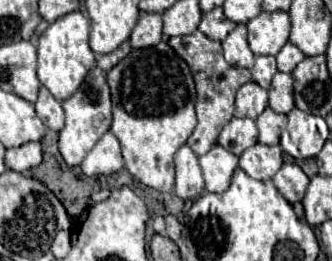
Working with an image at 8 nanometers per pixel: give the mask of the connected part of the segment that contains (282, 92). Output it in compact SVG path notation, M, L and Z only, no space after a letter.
M277 72L273 76L271 88L269 88L269 108L281 114L287 114L295 108L293 104L293 78L291 74Z

